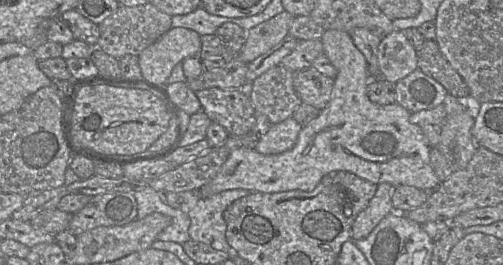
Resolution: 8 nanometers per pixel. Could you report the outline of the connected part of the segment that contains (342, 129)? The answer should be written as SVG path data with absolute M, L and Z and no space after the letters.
M327 30L320 38L326 57L337 70L330 101L318 117L302 127L295 146L281 154L263 155L252 148L234 150L213 180L199 189L203 198L227 190L243 189L252 193L278 193L291 190L313 191L322 178L332 172L346 171L379 185L389 183L412 186L432 191L440 181L430 164L430 150L421 128L410 122L411 113L397 103L379 105L367 95L367 85L372 79L363 54L355 46L349 33L341 30Z

